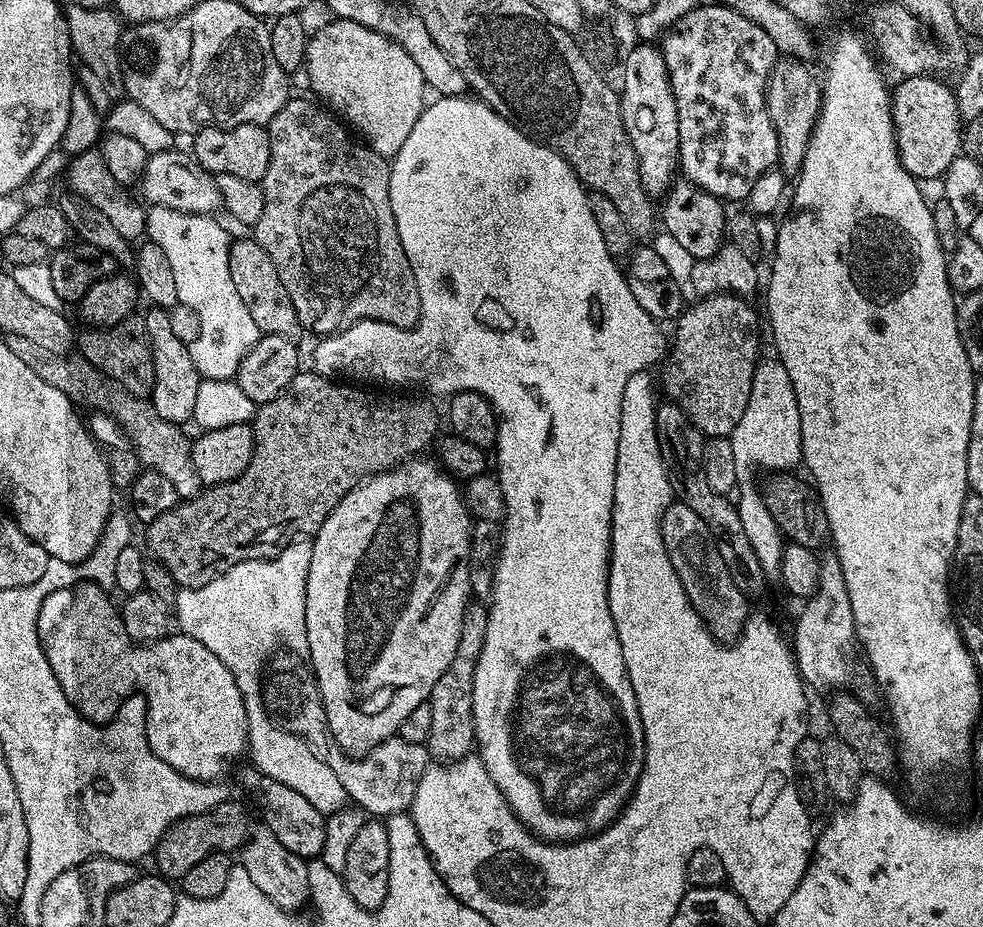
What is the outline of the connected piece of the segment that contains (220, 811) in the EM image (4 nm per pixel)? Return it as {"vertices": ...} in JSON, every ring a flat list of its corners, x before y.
{"vertices":[[228,800,212,809,211,812,203,812,197,816,188,816,184,820,178,820,165,830,164,836,156,843,154,861,155,871,169,882,183,881,186,870,190,866,198,866,202,858,206,858,211,852,226,852,229,854,243,849,250,835,250,823,248,824,248,812,240,804]]}

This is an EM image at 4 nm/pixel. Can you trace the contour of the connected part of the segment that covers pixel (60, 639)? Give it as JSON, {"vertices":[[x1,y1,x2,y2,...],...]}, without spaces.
{"vertices":[[87,582,78,584,75,588,54,590,42,602,36,623,40,645,66,698,75,708,82,710,85,720,98,725,108,723,110,699,123,701,132,695,128,691,128,660,132,660,133,640,126,634,124,623,120,621,117,605,112,605,104,592,107,591,101,585]]}

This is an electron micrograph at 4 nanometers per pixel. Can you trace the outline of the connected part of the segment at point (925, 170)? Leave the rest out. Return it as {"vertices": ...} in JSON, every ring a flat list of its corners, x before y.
{"vertices":[[935,75,906,76,899,82,900,85,891,89,892,97,892,128,896,131,896,149,900,155,902,166,917,181,932,180,943,177,947,172,950,162,954,162,956,156,962,152,962,121,956,93,951,87,948,88,940,80,935,80]]}

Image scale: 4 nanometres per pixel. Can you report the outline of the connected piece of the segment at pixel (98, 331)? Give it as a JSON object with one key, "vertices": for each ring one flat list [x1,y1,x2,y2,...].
{"vertices":[[133,314,122,318,109,328,92,328,79,333,78,352,83,359,88,360,106,374,118,386,122,386,131,396,151,397,154,390,154,358,150,350,150,342,146,334,143,315]]}

